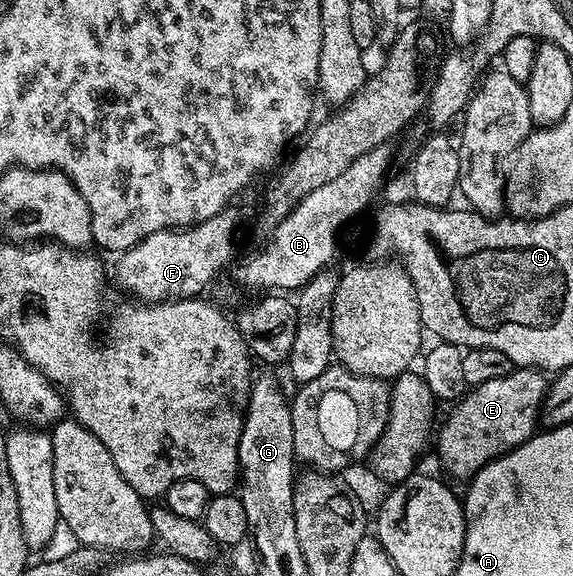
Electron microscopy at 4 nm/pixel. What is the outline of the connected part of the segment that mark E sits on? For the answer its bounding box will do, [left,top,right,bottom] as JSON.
[439,367,549,480]

